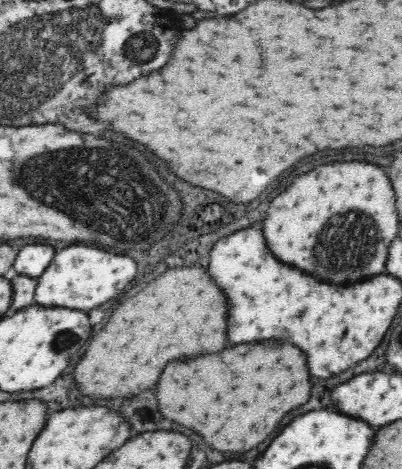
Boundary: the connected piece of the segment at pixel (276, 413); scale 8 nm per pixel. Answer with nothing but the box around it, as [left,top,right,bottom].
[157,342,311,452]

